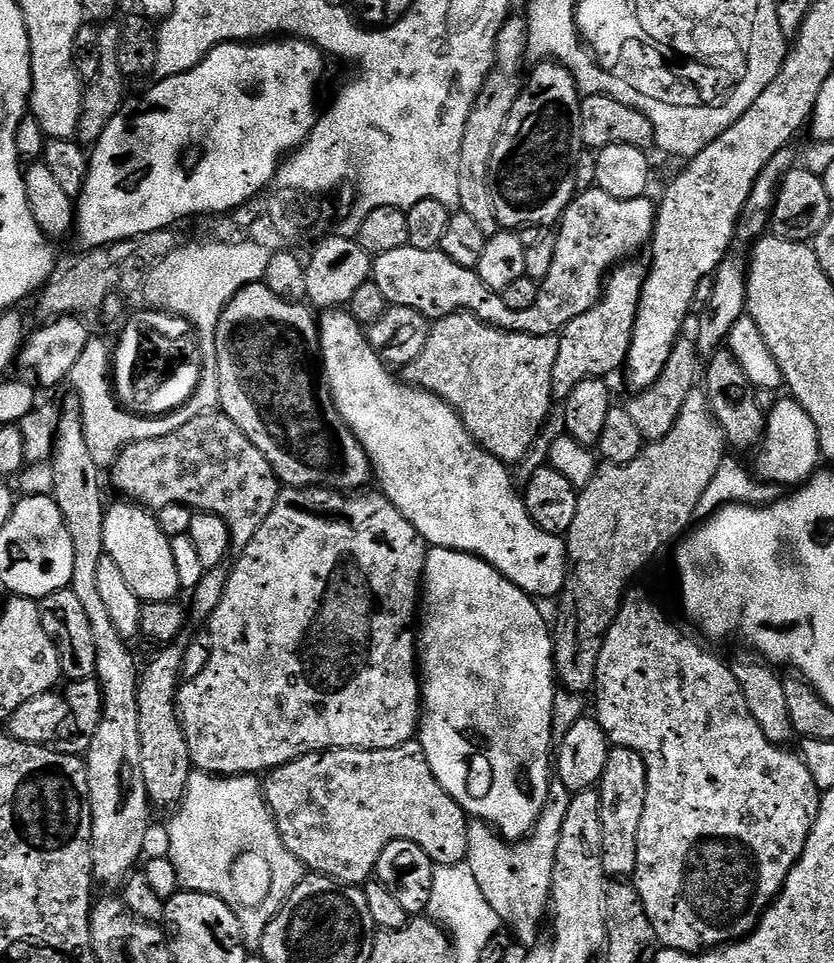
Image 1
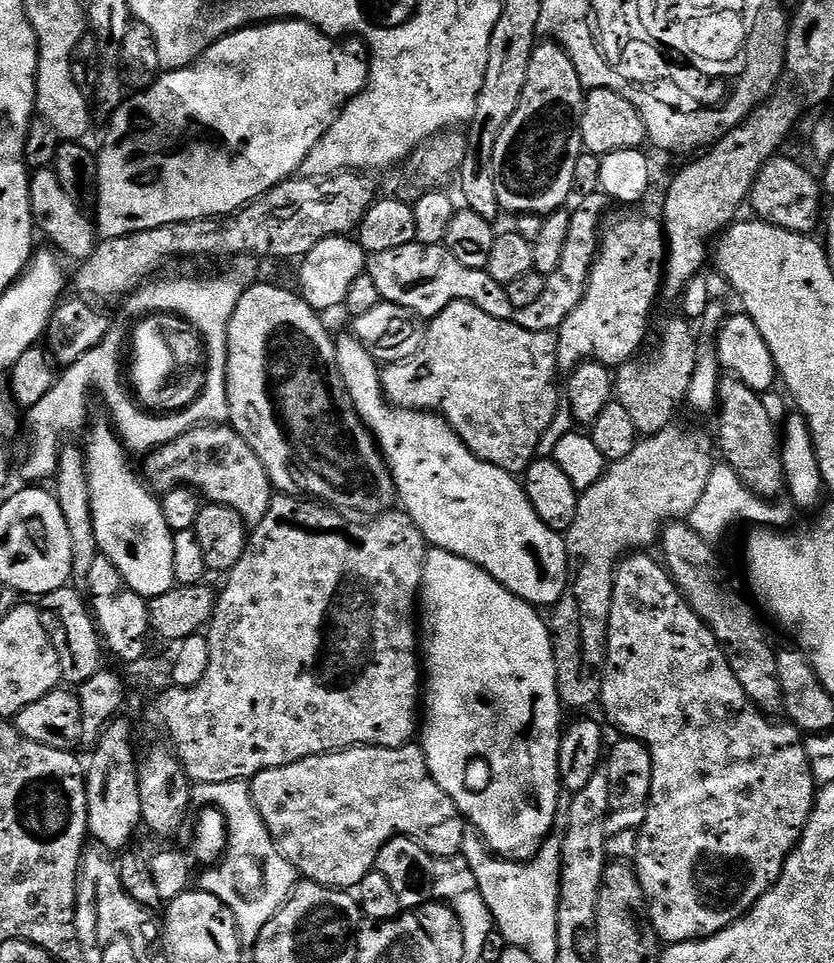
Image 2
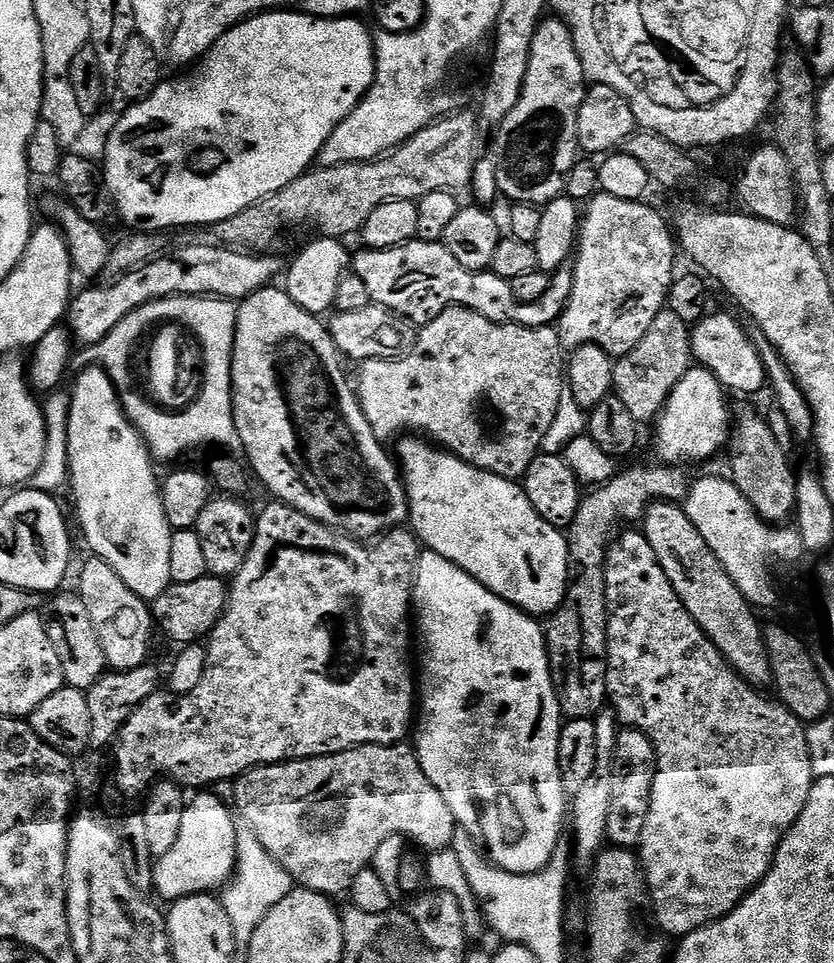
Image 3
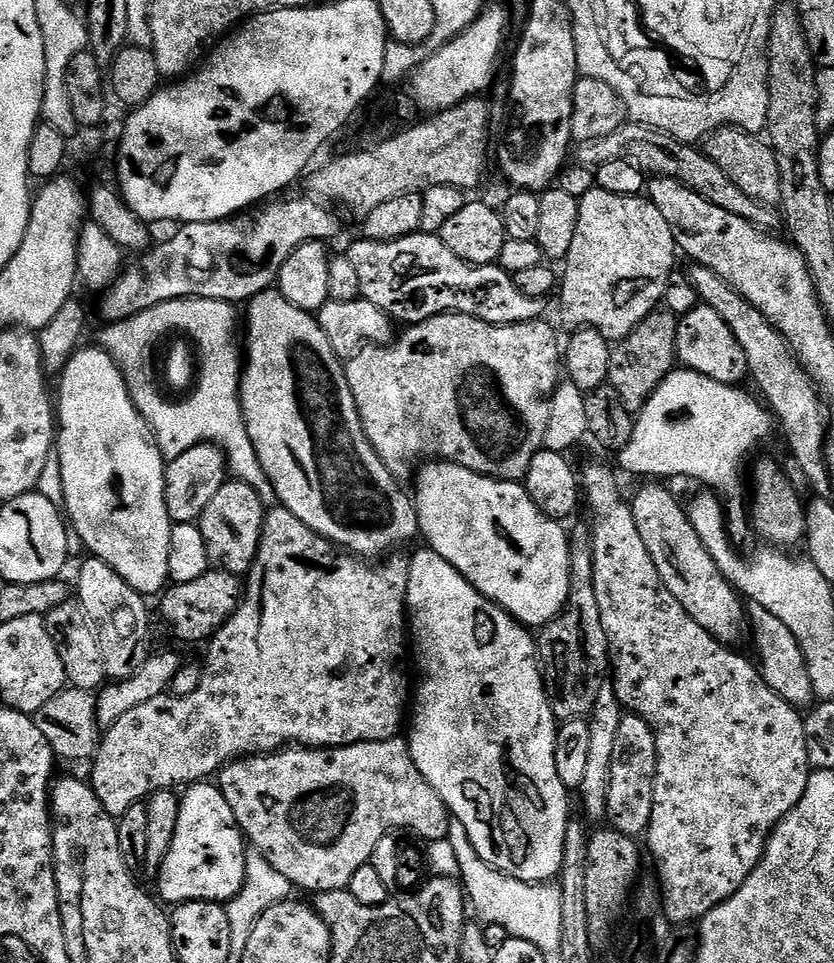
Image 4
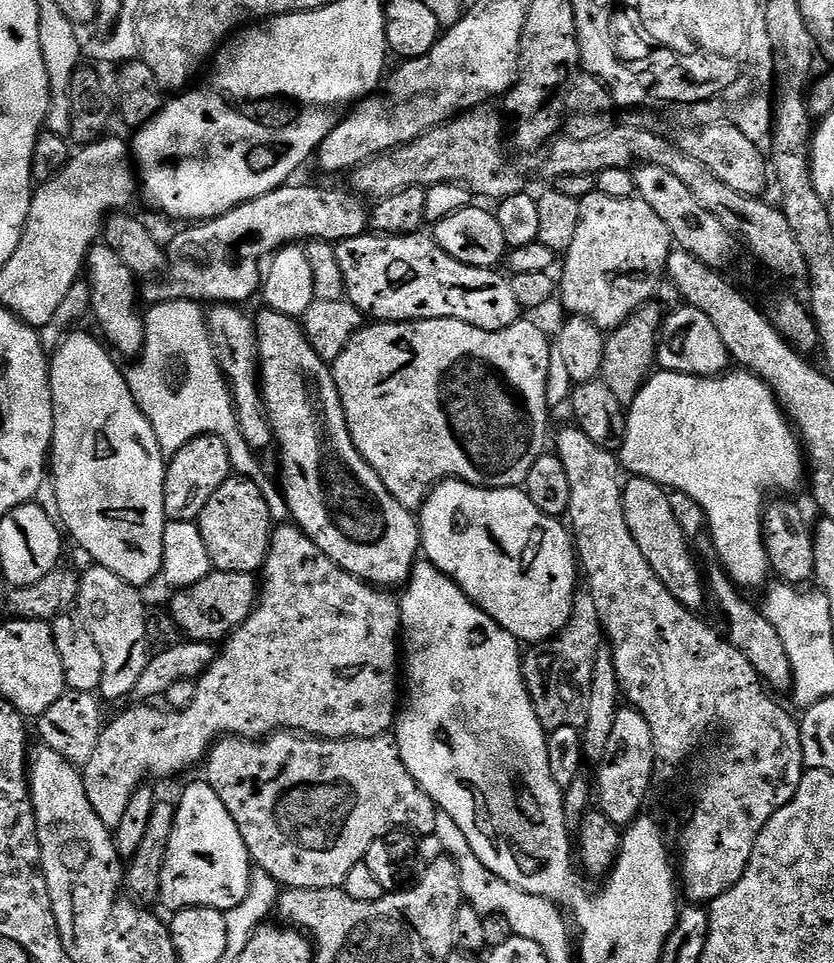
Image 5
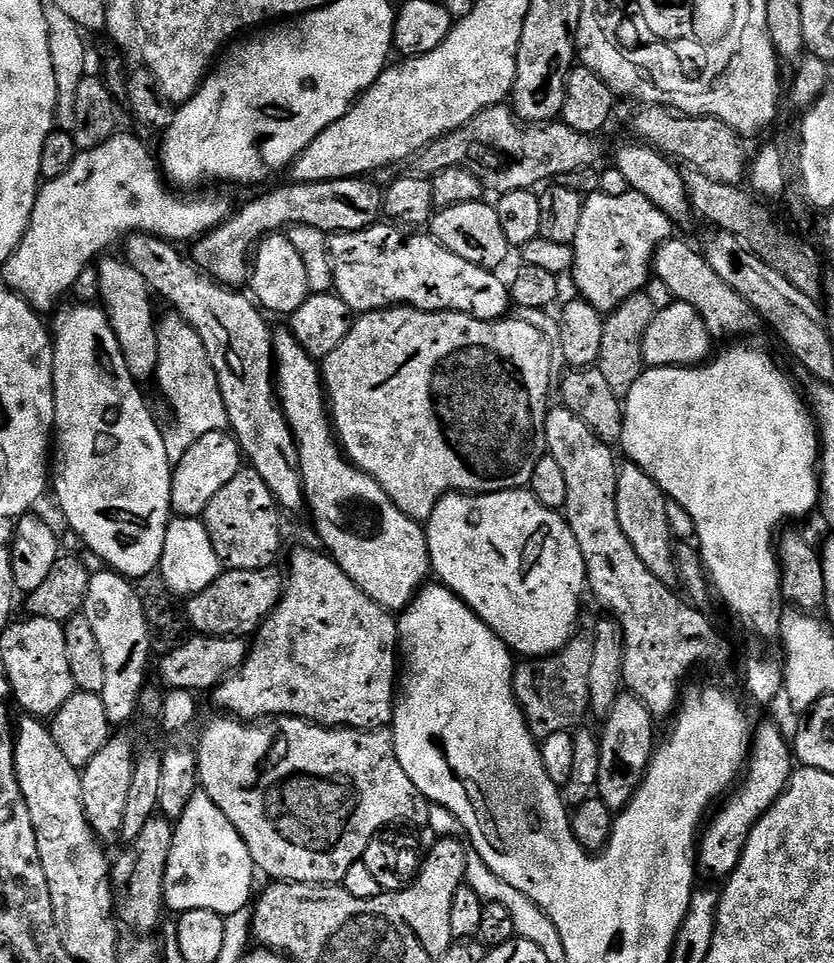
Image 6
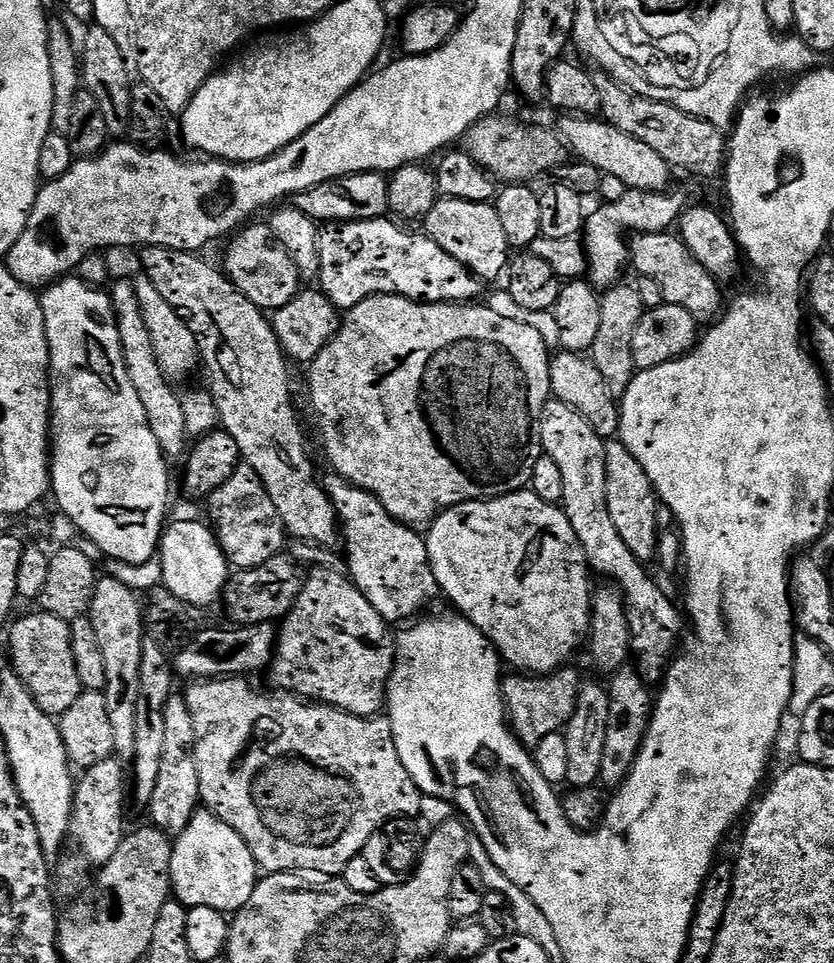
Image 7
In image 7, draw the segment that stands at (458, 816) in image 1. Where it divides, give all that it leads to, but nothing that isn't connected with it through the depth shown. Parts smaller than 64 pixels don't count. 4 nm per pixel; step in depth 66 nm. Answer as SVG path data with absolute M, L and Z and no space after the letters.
M230 676L219 680L197 680L187 685L188 692L185 691L183 697L186 706L190 706L190 718L194 718L200 803L207 811L213 812L219 820L226 822L226 826L230 826L230 830L234 830L242 838L242 842L246 842L250 854L254 854L257 865L265 873L310 870L339 877L350 861L363 853L368 839L383 824L397 818L415 818L420 815L422 793L414 778L410 778L410 770L402 766L402 758L398 758L398 746L394 746L392 724L387 718L380 714L355 716L331 708L329 704L305 702L301 697L290 692L279 690L259 692L250 681L251 679L242 676Z

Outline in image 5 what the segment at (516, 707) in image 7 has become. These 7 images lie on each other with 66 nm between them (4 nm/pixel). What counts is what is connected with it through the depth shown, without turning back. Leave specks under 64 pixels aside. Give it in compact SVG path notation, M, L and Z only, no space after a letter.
M586 590L577 591L570 622L553 640L531 645L523 653L522 671L528 692L536 707L542 726L548 731L562 726L583 729L590 710L590 678L594 678L594 658L605 643L606 633L600 625L598 610L592 606L592 596Z

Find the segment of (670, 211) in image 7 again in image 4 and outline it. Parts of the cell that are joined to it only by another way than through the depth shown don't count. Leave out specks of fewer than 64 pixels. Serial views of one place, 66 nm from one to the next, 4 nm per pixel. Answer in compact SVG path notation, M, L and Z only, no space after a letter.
M595 186L589 188L585 196L579 197L578 230L574 230L570 254L562 261L562 279L558 284L559 327L568 328L569 333L592 328L609 342L619 342L625 340L650 313L661 307L660 299L667 294L672 271L676 268L678 249L674 234L670 234L670 225L651 200L643 195L623 196L610 194L610 190Z

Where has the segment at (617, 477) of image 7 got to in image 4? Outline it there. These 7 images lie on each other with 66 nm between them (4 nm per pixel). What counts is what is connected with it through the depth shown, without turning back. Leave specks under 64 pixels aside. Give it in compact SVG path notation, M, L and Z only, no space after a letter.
M648 482L644 489L641 490L640 493L637 494L636 497L631 497L630 507L632 513L634 514L634 526L638 526L638 534L642 534L642 542L646 545L646 550L650 550L650 558L654 558L654 566L658 566L658 574L662 578L662 582L664 583L664 588L666 590L670 590L670 594L674 594L674 598L678 598L679 604L682 606L682 610L686 610L686 614L690 614L690 618L694 618L694 622L698 622L698 626L702 626L702 630L706 630L711 634L714 639L719 640L721 644L725 646L736 646L736 643L739 642L740 639L745 639L746 636L746 604L742 599L739 592L737 592L735 586L731 585L730 582L726 580L723 576L722 571L719 570L718 565L712 557L708 550L706 550L705 546L702 544L700 538L698 538L698 533L694 526L691 525L691 520L688 517L688 513L686 511L685 505L680 505L678 501L675 500L674 497L671 496L670 493L667 492L666 489L663 488L663 483L660 482Z

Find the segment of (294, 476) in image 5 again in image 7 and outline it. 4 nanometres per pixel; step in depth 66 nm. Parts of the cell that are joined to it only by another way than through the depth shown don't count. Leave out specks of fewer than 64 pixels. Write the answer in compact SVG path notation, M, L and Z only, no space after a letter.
M335 474L329 477L329 480L323 481L324 491L331 498L336 511L342 533L342 548L348 551L346 572L352 583L389 625L400 626L419 617L423 613L420 611L435 596L441 595L430 566L427 539L421 533L419 536L415 527L393 518L386 506L374 498L374 494L356 488Z

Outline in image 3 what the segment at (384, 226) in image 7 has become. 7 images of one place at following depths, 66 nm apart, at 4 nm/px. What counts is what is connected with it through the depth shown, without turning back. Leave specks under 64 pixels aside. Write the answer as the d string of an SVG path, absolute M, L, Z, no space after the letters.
M417 239L390 250L360 250L354 256L354 271L358 278L362 278L362 282L366 282L366 290L370 290L372 303L396 312L416 326L429 324L447 308L459 306L474 310L495 324L546 328L559 321L572 289L572 270L565 266L551 273L546 294L542 294L538 302L519 304L514 298L509 281L490 270L466 270L458 262L458 258L454 258L454 254L444 248L443 243L431 244Z

